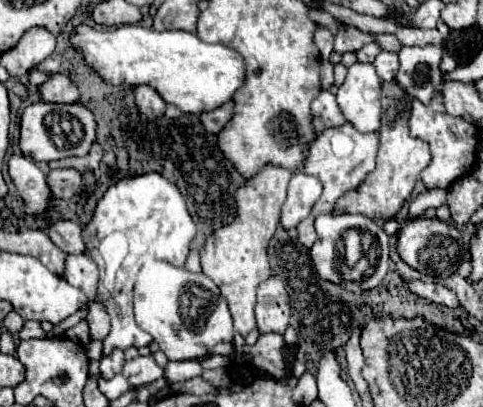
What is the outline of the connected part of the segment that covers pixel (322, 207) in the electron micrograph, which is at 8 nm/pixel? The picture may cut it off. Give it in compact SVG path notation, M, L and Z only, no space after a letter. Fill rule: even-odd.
M345 122L339 128L329 128L329 130L325 130L323 134L319 134L315 138L315 142L309 146L309 154L307 154L305 162L303 162L305 164L303 172L305 174L313 174L313 176L317 176L323 182L323 194L317 200L317 204L313 206L311 214L297 226L297 232L299 232L297 238L299 238L299 242L303 246L311 248L313 242L315 242L315 238L317 238L315 230L313 230L313 220L319 214L331 212L333 206L335 206L335 202L337 202L337 198L341 194L345 194L347 190L357 188L365 180L365 176L373 170L377 148L379 148L377 134L361 134L349 122Z

